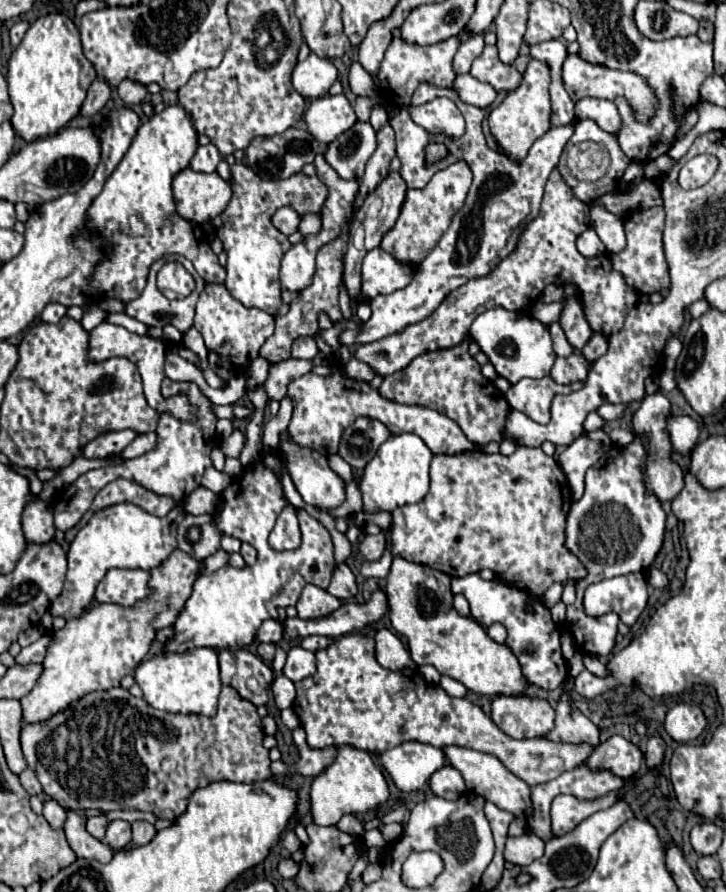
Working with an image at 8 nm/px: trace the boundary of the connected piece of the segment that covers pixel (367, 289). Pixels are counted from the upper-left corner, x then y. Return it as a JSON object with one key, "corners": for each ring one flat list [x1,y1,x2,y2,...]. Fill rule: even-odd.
{"corners":[[373,249,363,261,363,283,361,283,361,301,371,303,377,295,393,293,411,283,417,268,411,263,397,261,391,253,383,249]]}

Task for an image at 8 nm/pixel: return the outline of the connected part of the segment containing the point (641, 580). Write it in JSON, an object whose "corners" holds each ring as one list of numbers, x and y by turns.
{"corners":[[639,571,589,585,583,597,583,607,589,617,617,613,620,618,618,632,626,635,647,607,647,597,647,581]]}

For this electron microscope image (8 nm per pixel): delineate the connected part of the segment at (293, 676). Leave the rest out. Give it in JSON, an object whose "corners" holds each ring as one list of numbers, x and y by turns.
{"corners":[[293,647,287,653,287,663,283,669,283,675,289,677,293,683,309,677,315,673,315,653,303,649,303,647]]}

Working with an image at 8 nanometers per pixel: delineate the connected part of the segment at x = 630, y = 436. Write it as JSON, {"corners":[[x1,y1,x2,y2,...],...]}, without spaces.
{"corners":[[616,428,609,433,613,443,619,446,627,446,635,439,635,434,631,430]]}

